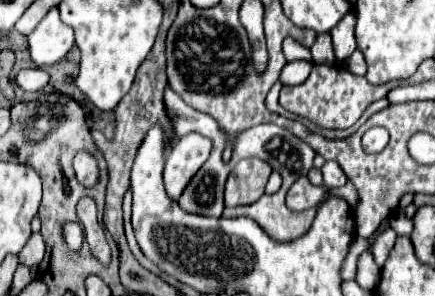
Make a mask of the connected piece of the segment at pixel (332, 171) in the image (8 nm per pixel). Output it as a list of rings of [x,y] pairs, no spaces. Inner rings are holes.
[[[326,161],[322,167],[322,175],[324,175],[324,187],[342,187],[346,183],[346,175],[336,161]]]

